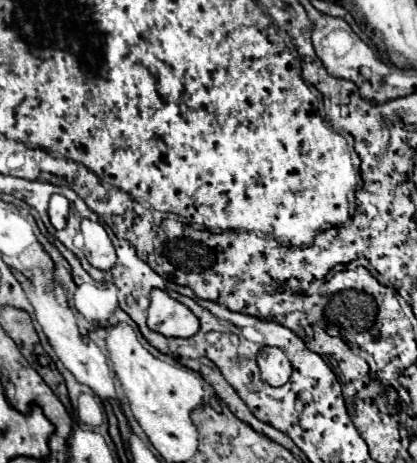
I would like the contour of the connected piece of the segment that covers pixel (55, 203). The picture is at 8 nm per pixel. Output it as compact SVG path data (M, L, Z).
M52 195L50 199L50 209L48 209L48 215L50 215L50 223L56 227L56 229L64 229L66 227L66 217L70 213L70 203L64 195Z

